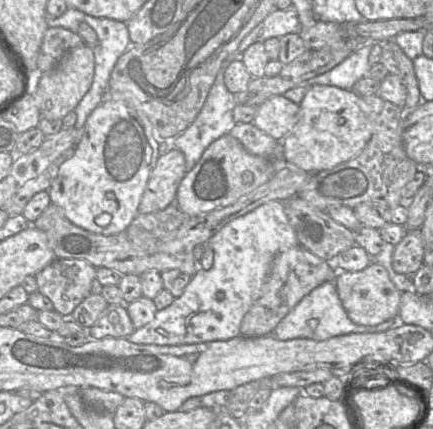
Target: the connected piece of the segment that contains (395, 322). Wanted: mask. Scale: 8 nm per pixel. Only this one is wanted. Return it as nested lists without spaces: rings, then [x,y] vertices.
[[[326,281],[304,296],[301,301],[278,323],[272,335],[281,341],[306,338],[323,341],[351,333],[377,333],[398,328],[403,323],[399,317],[389,319],[376,326],[353,323],[348,317],[337,293],[335,282]]]

